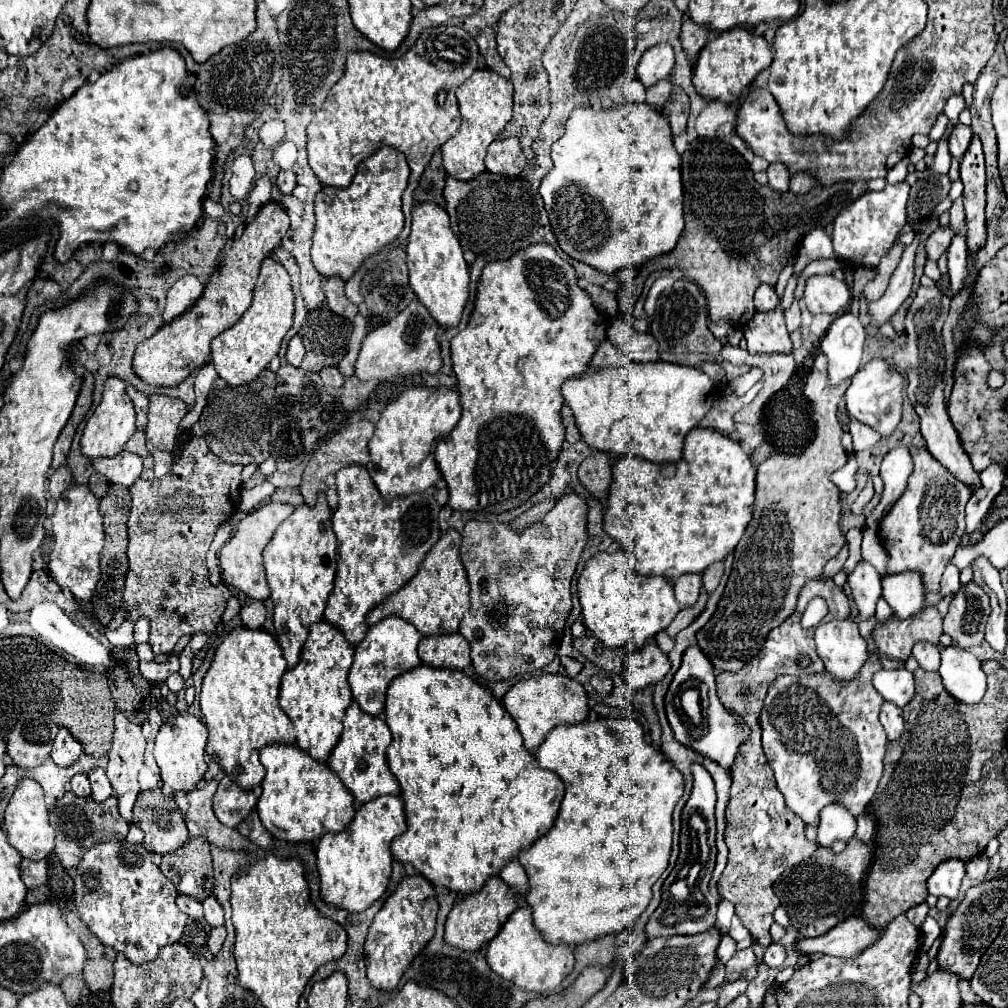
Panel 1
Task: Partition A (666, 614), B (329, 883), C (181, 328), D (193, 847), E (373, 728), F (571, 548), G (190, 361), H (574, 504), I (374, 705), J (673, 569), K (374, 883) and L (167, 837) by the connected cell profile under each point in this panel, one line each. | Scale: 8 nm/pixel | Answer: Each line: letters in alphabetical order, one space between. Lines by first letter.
A
B K
C G
D
E
F H
I
J
L

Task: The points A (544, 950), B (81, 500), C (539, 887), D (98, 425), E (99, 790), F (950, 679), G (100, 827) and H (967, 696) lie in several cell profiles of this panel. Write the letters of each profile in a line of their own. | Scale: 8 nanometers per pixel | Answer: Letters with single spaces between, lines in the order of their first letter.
A
B
C
D
E
F H
G

